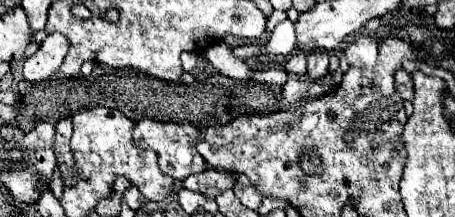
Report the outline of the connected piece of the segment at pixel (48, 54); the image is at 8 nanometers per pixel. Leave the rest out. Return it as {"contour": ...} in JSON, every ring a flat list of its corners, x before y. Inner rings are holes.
{"contour":[[50,33,36,55,26,57,24,65,22,65,22,75,28,81,42,81,52,77,54,71,60,69,62,59,68,53,69,43,68,39,60,33]]}

